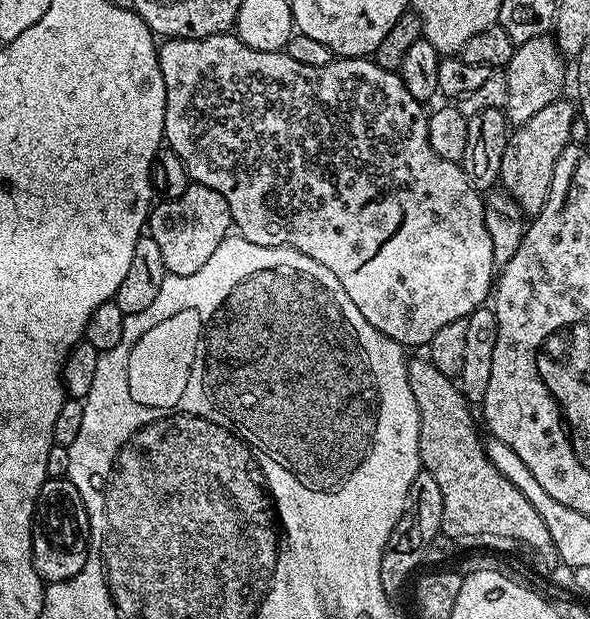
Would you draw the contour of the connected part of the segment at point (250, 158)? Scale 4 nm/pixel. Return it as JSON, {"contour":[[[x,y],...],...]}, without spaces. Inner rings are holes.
{"contour":[[[233,32],[212,35],[204,39],[180,39],[175,37],[163,40],[158,45],[158,62],[160,63],[160,75],[164,75],[164,87],[166,88],[164,141],[169,149],[176,151],[176,155],[180,155],[191,182],[204,187],[212,187],[212,191],[220,191],[220,195],[224,195],[224,199],[228,199],[230,216],[237,232],[252,243],[260,243],[268,247],[283,245],[308,255],[308,259],[316,259],[316,263],[324,263],[324,267],[328,267],[328,271],[332,271],[332,275],[336,275],[336,279],[340,279],[340,287],[344,287],[344,291],[348,291],[348,299],[352,299],[352,303],[356,303],[356,307],[360,307],[360,315],[364,315],[364,319],[368,319],[368,323],[372,323],[372,327],[376,327],[376,331],[388,335],[403,347],[409,347],[409,345],[426,347],[429,346],[432,335],[436,335],[436,331],[442,330],[447,323],[456,323],[456,319],[469,317],[472,310],[479,308],[485,302],[482,301],[485,297],[487,300],[491,296],[492,286],[496,281],[496,266],[492,255],[492,235],[488,235],[488,227],[486,226],[486,202],[483,194],[472,187],[472,183],[467,179],[466,173],[459,162],[444,159],[434,150],[428,139],[427,110],[422,110],[425,109],[423,102],[417,101],[412,95],[412,91],[408,91],[408,87],[404,87],[401,76],[395,70],[380,67],[372,59],[364,57],[343,57],[341,59],[331,59],[324,67],[304,67],[304,63],[296,63],[296,59],[292,59],[284,51],[281,53],[256,51],[243,43]]]}

